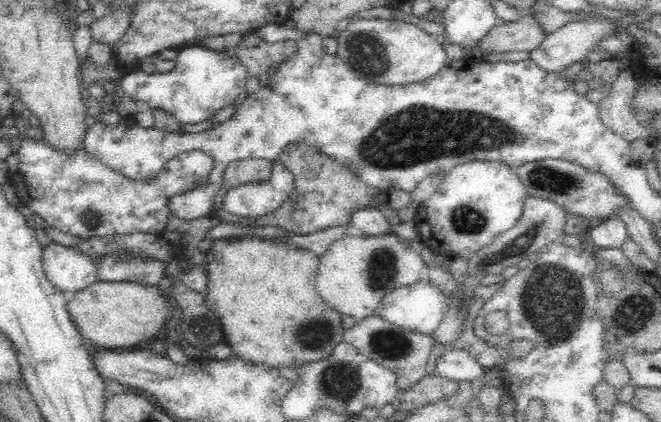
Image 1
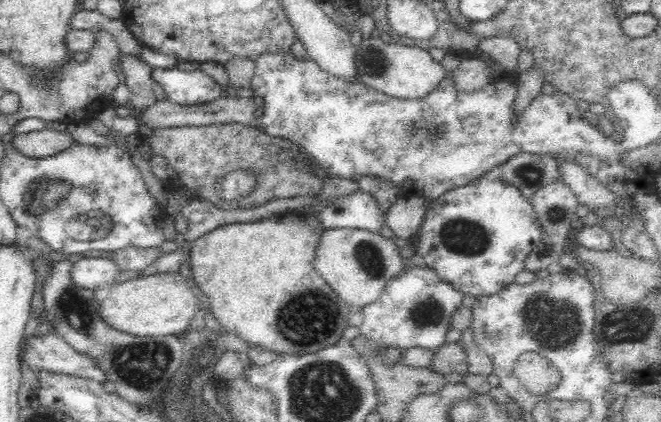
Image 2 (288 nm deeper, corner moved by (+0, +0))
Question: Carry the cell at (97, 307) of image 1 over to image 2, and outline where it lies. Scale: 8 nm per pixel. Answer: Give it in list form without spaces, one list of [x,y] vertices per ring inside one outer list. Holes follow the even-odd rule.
[[[154,274],[134,278],[122,284],[114,284],[108,290],[110,294],[100,302],[98,314],[106,326],[130,336],[182,336],[190,328],[192,318],[202,314],[200,298],[194,296],[180,274]]]

